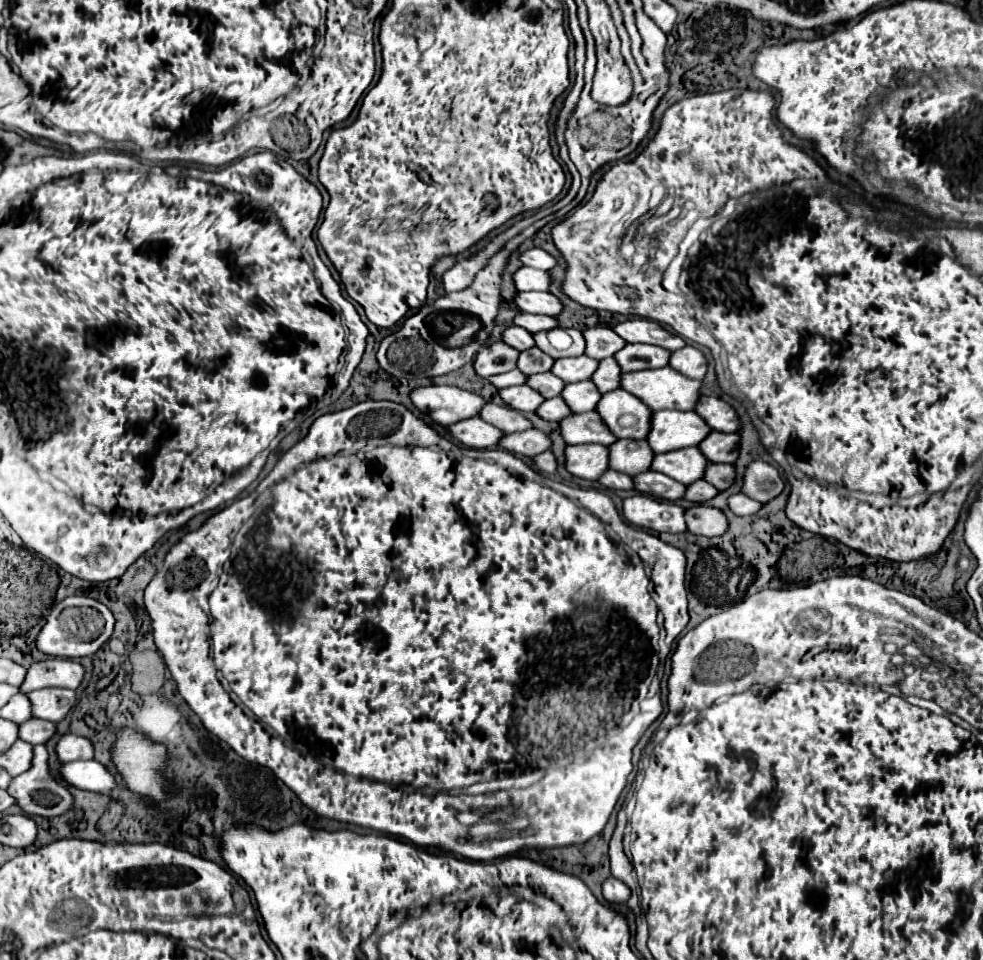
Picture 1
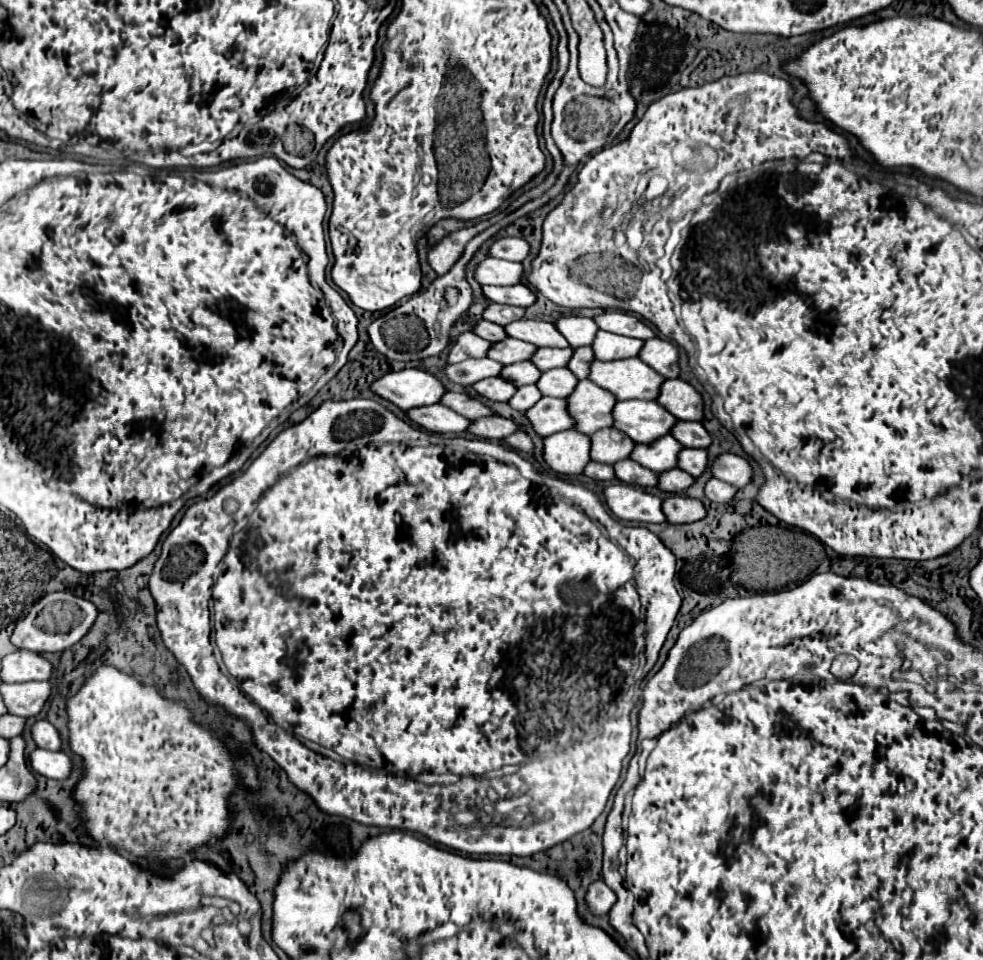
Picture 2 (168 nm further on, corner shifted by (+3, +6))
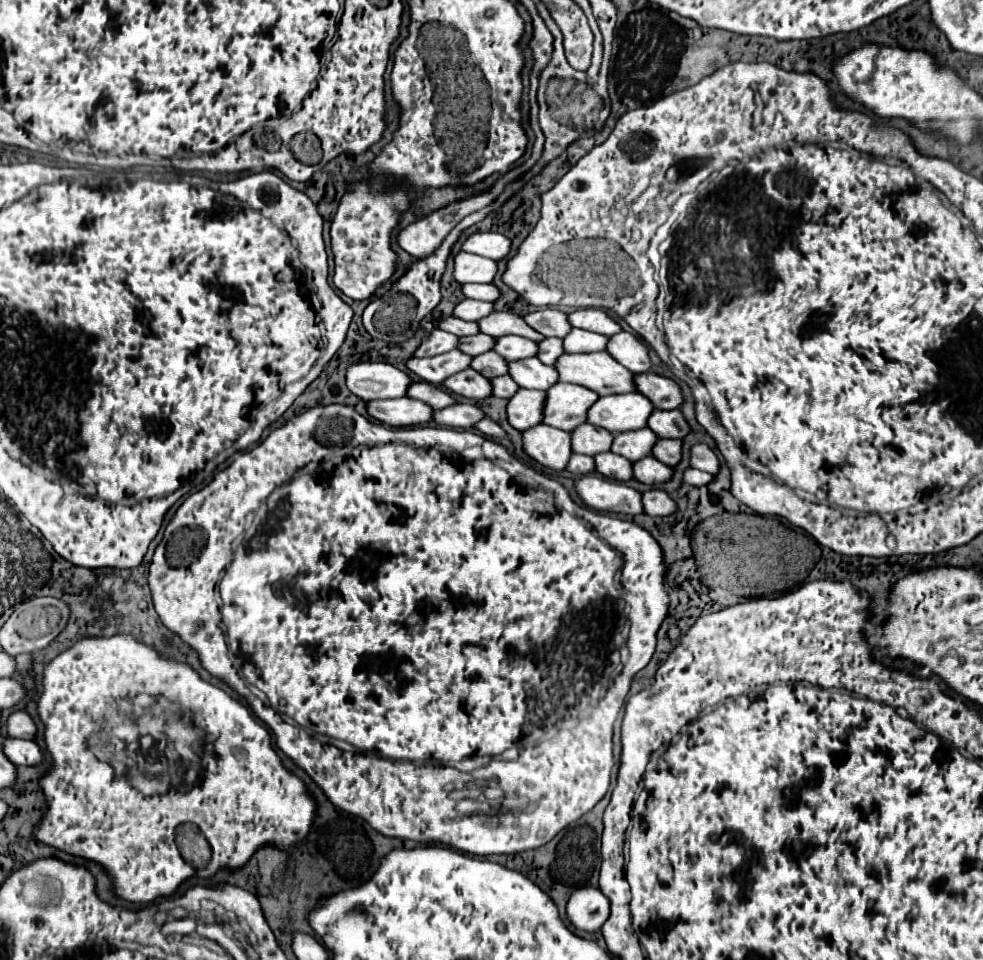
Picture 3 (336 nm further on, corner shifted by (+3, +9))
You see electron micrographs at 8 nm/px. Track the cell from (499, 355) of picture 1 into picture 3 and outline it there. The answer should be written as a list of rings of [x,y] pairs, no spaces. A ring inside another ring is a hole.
[[[431,330],[429,338],[423,340],[417,350],[413,352],[415,358],[423,358],[423,356],[437,356],[443,352],[449,352],[457,346],[457,336],[443,332],[443,330]]]

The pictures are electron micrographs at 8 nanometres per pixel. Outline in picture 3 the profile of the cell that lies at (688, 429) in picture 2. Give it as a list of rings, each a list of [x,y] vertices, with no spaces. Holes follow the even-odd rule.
[[[653,410],[649,416],[649,428],[659,438],[683,438],[689,434],[689,424],[679,410]]]

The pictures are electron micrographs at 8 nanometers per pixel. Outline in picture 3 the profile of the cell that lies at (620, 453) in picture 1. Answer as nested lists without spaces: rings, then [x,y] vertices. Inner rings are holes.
[[[581,424],[571,432],[571,448],[577,454],[595,456],[607,452],[613,442],[613,434],[605,428],[593,428],[591,424]]]

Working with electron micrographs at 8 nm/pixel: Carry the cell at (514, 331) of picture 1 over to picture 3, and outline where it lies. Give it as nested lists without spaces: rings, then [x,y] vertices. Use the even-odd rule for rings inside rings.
[[[455,316],[439,318],[437,328],[439,330],[445,330],[445,332],[451,332],[455,336],[471,336],[471,334],[477,334],[479,332],[479,328],[477,328],[475,322],[465,322],[465,320],[459,320]]]

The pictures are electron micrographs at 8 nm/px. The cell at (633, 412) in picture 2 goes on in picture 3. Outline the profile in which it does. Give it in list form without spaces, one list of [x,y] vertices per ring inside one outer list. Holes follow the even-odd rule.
[[[639,392],[601,396],[593,404],[593,408],[589,408],[587,422],[617,434],[617,432],[645,428],[651,412],[653,412],[653,404],[649,404],[649,400]]]

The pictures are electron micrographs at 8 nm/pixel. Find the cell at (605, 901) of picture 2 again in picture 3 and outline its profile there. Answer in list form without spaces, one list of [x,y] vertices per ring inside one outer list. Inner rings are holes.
[[[583,886],[571,892],[565,906],[567,920],[583,932],[599,932],[609,918],[609,900],[599,888]]]

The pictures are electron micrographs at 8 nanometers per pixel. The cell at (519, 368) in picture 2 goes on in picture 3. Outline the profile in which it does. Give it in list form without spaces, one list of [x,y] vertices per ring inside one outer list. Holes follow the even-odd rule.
[[[483,352],[481,356],[473,358],[471,368],[481,372],[485,378],[495,378],[507,374],[507,360],[495,352]]]

